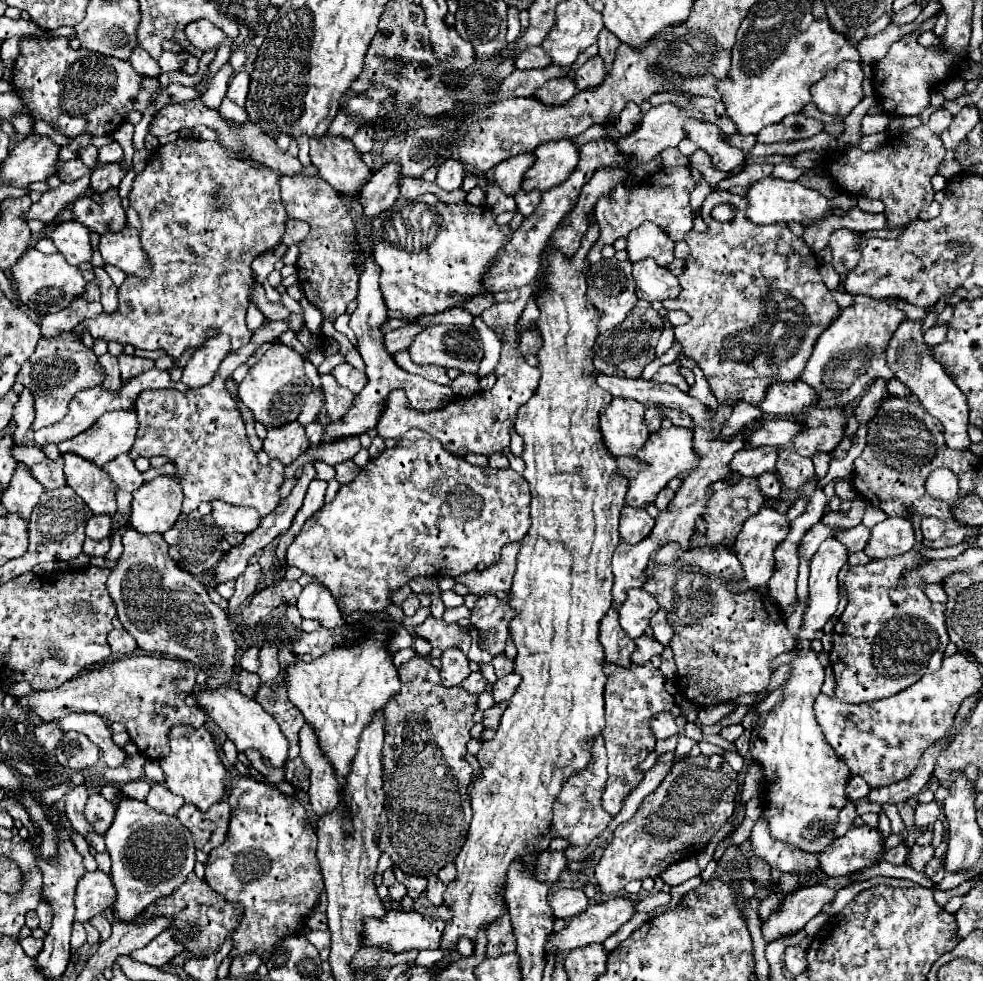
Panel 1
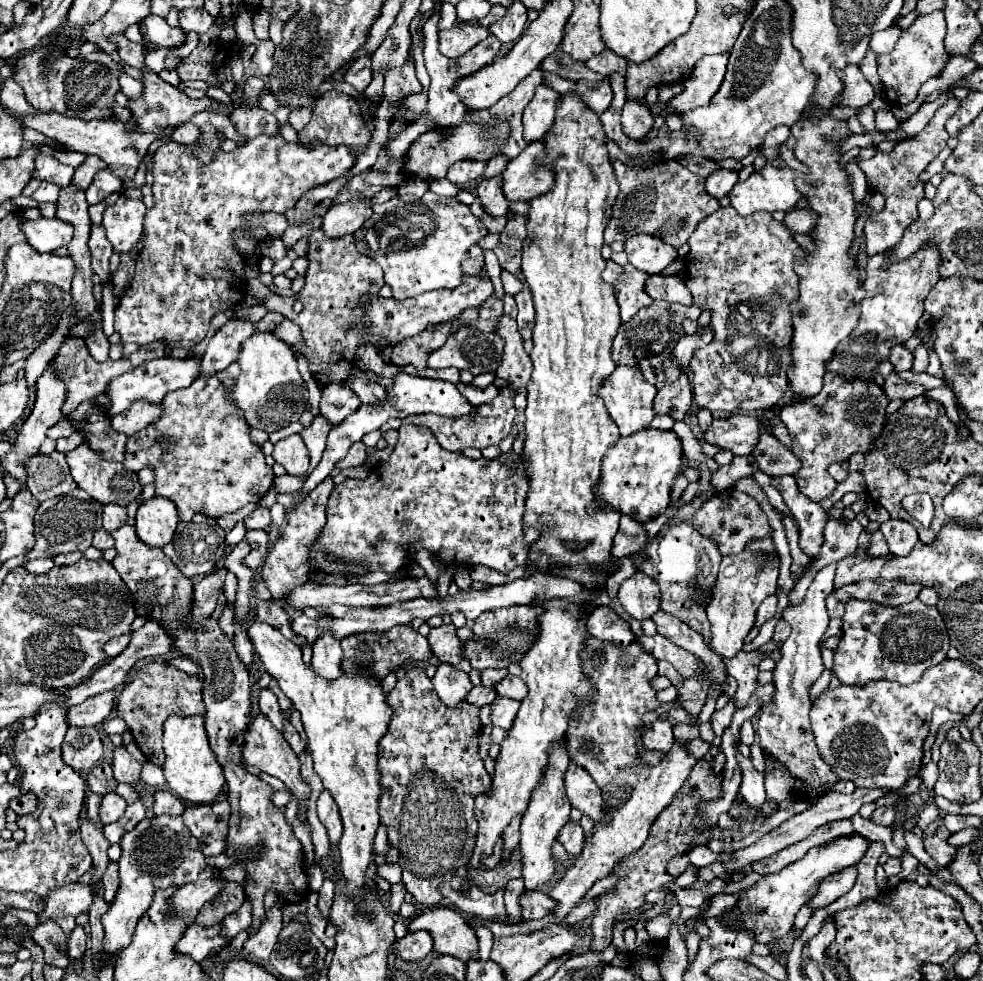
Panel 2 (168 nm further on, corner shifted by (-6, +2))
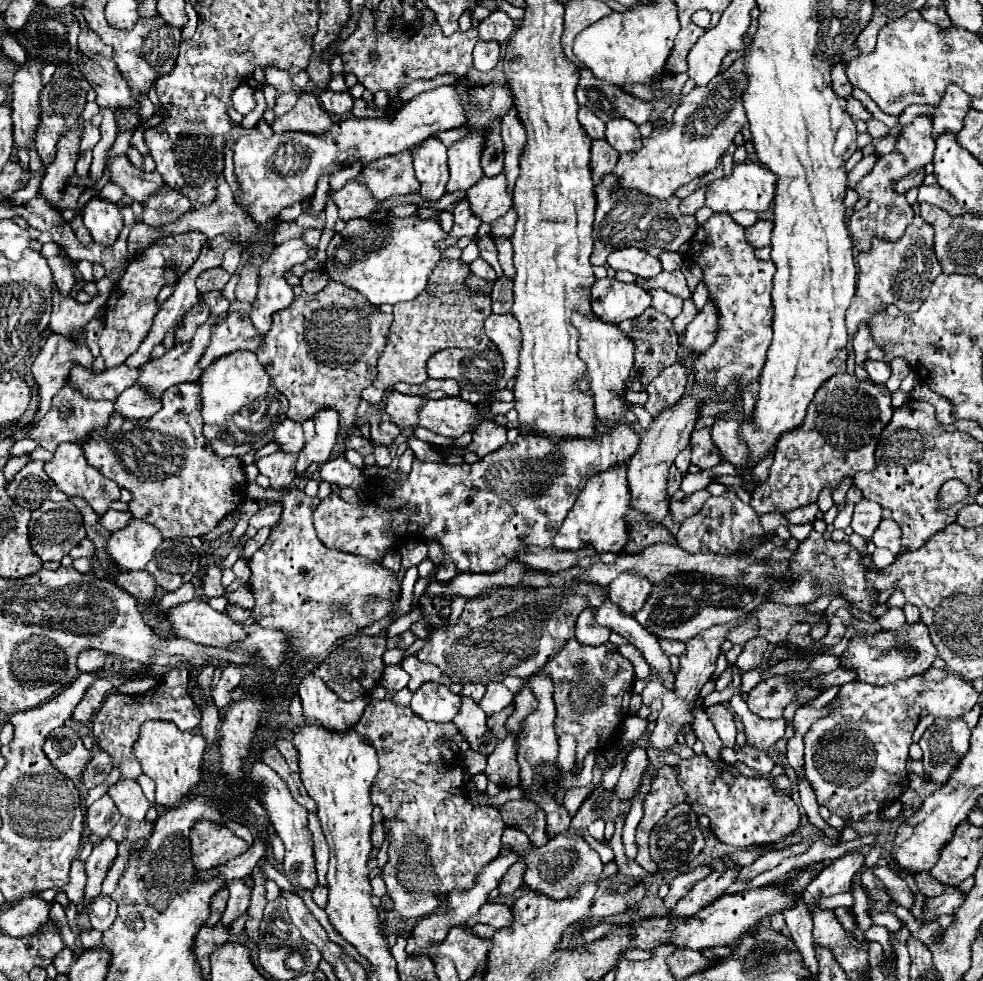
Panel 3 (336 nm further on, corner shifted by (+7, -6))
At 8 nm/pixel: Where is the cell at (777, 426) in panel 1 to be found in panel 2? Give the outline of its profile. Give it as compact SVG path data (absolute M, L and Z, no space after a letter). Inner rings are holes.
M736 414L726 420L714 420L706 428L704 440L720 448L728 448L736 456L746 456L756 448L762 426L764 424L752 414Z

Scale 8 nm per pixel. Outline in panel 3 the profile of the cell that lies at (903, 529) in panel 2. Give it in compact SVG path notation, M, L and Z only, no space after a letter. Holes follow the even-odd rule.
M881 520L881 524L877 526L871 542L877 548L887 548L889 552L897 554L901 550L901 530L893 520Z

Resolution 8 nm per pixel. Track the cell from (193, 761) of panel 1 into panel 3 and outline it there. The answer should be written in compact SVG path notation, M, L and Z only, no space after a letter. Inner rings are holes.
M147 720L147 724L141 726L139 738L135 742L135 756L139 758L143 774L147 774L157 784L157 804L169 808L191 796L193 788L199 784L199 766L205 746L207 742L199 728L181 732L175 724L163 720Z

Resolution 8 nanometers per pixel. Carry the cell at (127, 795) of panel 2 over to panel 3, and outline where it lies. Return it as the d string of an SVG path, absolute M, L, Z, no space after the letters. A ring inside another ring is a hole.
M123 816L123 818L119 820L119 824L109 832L109 836L111 836L117 844L125 842L125 838L135 844L135 842L145 840L147 836L151 836L151 828L153 828L153 824L151 824L149 820L137 822L137 820L127 820L127 818Z

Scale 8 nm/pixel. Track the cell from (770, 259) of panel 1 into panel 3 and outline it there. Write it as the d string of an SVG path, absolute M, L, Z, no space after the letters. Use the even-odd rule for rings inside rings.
M713 214L703 226L697 228L697 232L691 240L689 258L701 266L703 282L707 282L707 288L709 288L709 298L715 302L715 306L719 310L721 330L717 334L717 340L693 364L695 382L707 382L707 380L715 382L715 396L711 396L711 400L705 404L701 416L717 416L719 412L731 410L735 406L735 402L741 398L741 394L737 394L737 398L727 406L715 402L721 388L727 386L727 380L735 378L735 380L739 380L739 384L743 388L743 380L757 380L761 376L761 370L765 364L765 352L771 344L771 288L773 288L771 280L775 274L775 264L771 260L763 262L763 260L755 258L753 248L745 240L745 228L739 226L729 214Z

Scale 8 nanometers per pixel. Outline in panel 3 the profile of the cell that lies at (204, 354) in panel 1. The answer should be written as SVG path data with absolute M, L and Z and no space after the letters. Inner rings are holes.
M231 312L211 330L211 344L205 350L203 358L199 360L199 366L207 368L217 358L237 350L257 352L261 344L263 344L263 336L259 332L255 336L255 326L251 324L251 318L241 312Z

